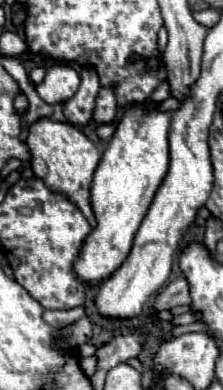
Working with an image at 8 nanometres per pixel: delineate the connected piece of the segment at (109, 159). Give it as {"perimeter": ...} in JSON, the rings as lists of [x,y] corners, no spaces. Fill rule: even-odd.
{"perimeter":[[[142,105],[128,109],[116,127],[116,133],[104,151],[90,189],[90,203],[96,227],[84,239],[78,257],[72,263],[78,281],[96,285],[108,279],[128,257],[134,235],[168,171],[168,131],[172,113],[144,111]]]}

